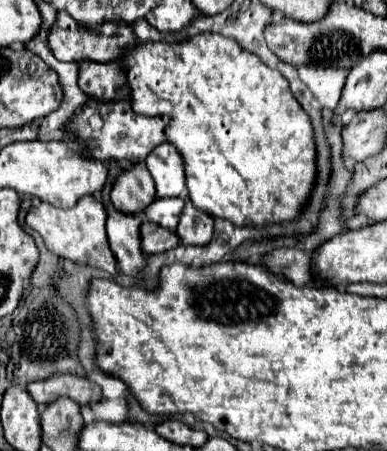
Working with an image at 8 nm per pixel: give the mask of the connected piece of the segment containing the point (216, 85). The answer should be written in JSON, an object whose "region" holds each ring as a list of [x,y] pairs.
{"region":[[[203,33],[197,35],[185,43],[139,43],[137,47],[129,49],[123,57],[123,67],[127,67],[127,81],[131,87],[131,105],[135,113],[141,113],[145,117],[155,115],[169,115],[171,121],[167,125],[167,139],[179,149],[179,153],[185,159],[185,175],[187,175],[187,189],[189,199],[197,209],[203,209],[203,213],[219,219],[227,219],[233,225],[251,225],[251,227],[265,227],[285,221],[295,221],[301,217],[303,209],[309,205],[311,193],[317,183],[317,145],[315,145],[315,133],[311,119],[307,113],[303,113],[303,107],[299,101],[295,101],[295,95],[289,89],[289,83],[283,79],[283,75],[277,73],[277,69],[267,67],[257,55],[243,51],[233,39],[221,37],[217,33]]]}

